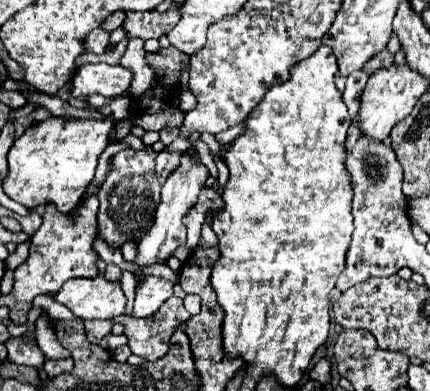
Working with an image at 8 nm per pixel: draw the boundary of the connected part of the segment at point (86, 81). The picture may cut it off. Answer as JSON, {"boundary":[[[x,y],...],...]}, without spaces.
{"boundary":[[[84,64],[76,68],[76,76],[72,76],[72,94],[90,96],[102,94],[106,98],[122,96],[130,88],[132,72],[122,66],[108,66],[108,64]]]}

